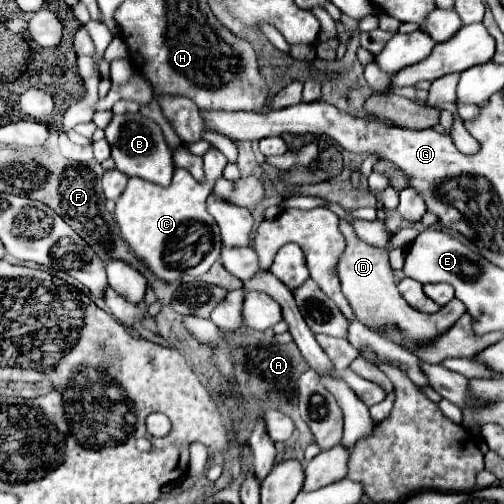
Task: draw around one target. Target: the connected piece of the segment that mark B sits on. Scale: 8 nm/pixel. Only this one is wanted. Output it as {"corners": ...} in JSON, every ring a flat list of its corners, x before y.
{"corners":[[141,113,135,115,115,115,113,121,105,129,105,139,111,145,111,157,117,169,129,177,141,177,151,183,167,187,173,177,173,159,171,149,167,147,161,129]]}

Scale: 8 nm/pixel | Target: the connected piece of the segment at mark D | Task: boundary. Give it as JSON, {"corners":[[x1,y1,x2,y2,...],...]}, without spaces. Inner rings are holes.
{"corners":[[339,219,339,231,347,239,347,247,341,253,339,263,337,263,337,275,341,281,341,289,349,301,355,317,363,325,367,325,369,329,383,331,389,327,397,327,401,331,405,347,407,345,427,345,433,339,437,339,441,333,445,333,451,325,455,325,455,321,465,313,465,305,459,299,449,301,435,315,415,311,397,291,397,283,395,283,395,275,393,275,393,269,391,269,389,259,387,259,387,251,375,249,375,247,363,243,355,235,353,225,347,223,345,219]]}

